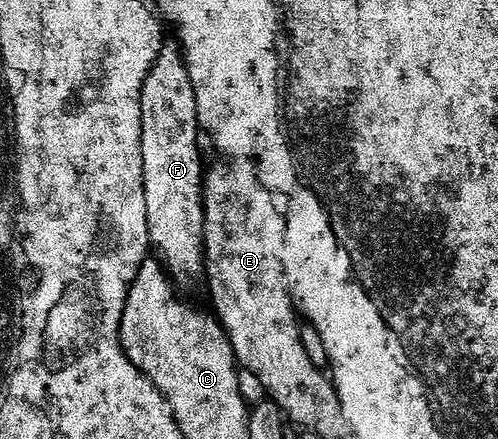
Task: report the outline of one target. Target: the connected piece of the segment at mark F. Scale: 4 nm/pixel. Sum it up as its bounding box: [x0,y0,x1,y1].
[141,40,205,275]

